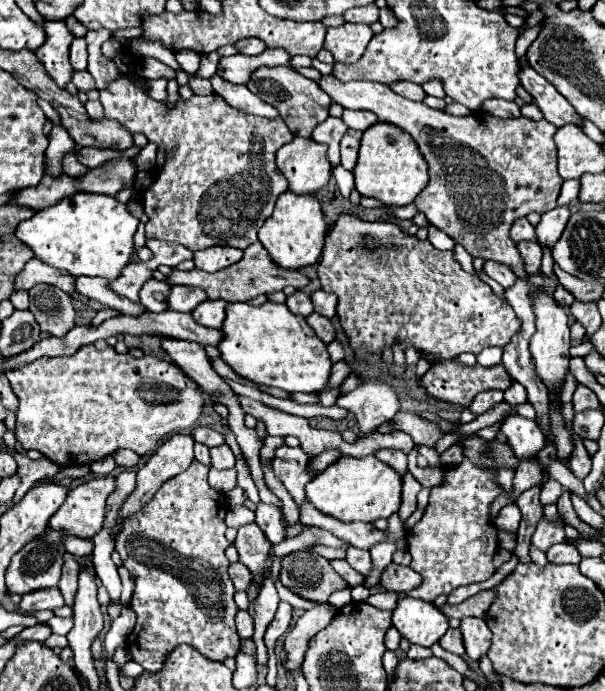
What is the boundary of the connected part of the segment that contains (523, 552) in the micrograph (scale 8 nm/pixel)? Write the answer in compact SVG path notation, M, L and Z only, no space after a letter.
M541 486L529 488L517 500L517 506L519 506L523 518L521 518L521 524L517 530L517 545L513 554L523 564L531 564L531 556L529 555L531 536L533 536L539 520L543 518L543 506L539 502L539 492L541 492Z

